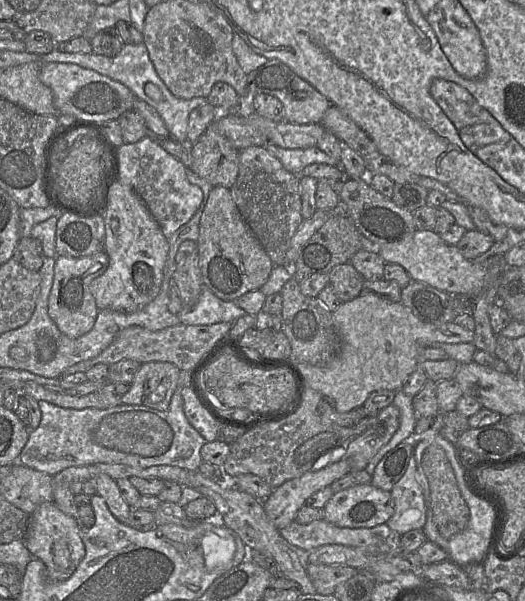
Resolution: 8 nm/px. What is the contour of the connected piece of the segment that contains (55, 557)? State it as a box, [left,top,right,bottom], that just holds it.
[24,502,85,583]

